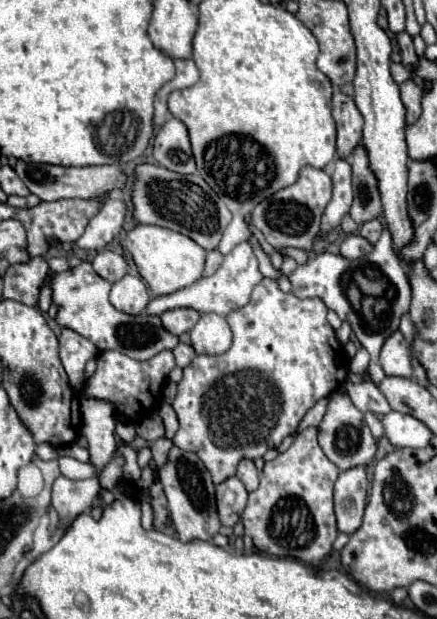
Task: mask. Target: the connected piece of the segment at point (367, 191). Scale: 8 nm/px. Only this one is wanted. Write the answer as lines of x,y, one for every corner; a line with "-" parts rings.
356,147
356,151
348,157
348,163
352,165
352,187
354,187
354,203
350,209
350,217
358,225
362,225
382,215
378,183
368,167
364,147

